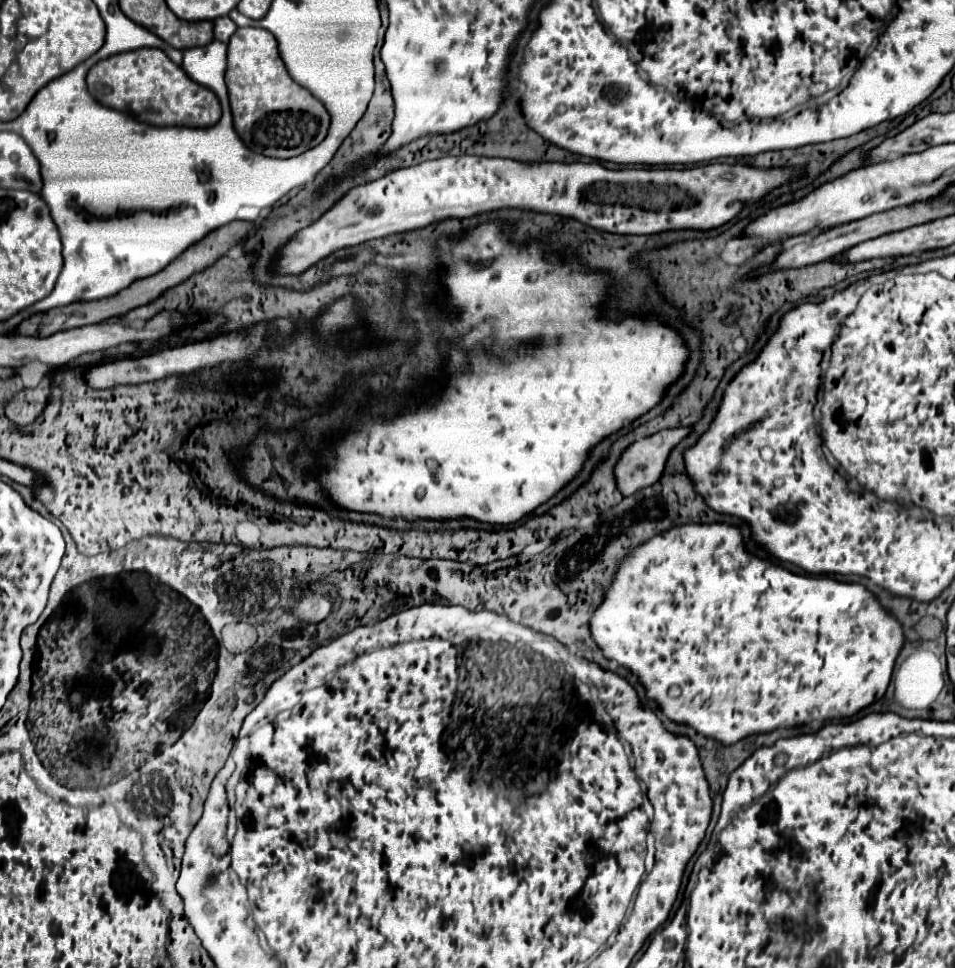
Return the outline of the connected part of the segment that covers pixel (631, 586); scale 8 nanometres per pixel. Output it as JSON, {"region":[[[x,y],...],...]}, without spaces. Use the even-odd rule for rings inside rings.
{"region":[[[721,523],[673,527],[671,531],[665,531],[649,539],[641,547],[637,547],[619,567],[609,593],[605,593],[603,605],[593,613],[591,633],[595,643],[603,649],[603,653],[609,659],[615,659],[617,663],[629,667],[633,673],[639,675],[641,683],[647,689],[647,697],[655,699],[661,711],[671,721],[687,723],[695,727],[699,733],[703,733],[705,737],[719,739],[727,745],[737,743],[751,733],[773,731],[781,725],[791,727],[791,725],[803,725],[817,719],[833,719],[833,717],[857,713],[859,709],[871,705],[875,699],[883,697],[893,673],[895,659],[903,647],[903,631],[899,621],[891,617],[885,609],[881,609],[879,603],[873,599],[873,593],[869,593],[865,587],[857,583],[839,583],[829,577],[797,575],[767,559],[749,555],[743,547],[739,529],[731,525],[721,525]],[[671,687],[677,687],[679,695],[669,695]]]}

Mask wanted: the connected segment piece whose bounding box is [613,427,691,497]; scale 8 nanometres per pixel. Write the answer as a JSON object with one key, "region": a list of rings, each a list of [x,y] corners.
{"region":[[[679,427],[679,429],[663,429],[651,437],[645,437],[645,439],[639,439],[635,443],[631,443],[623,453],[621,453],[621,459],[615,463],[615,469],[613,469],[613,477],[617,479],[617,489],[621,491],[623,497],[627,495],[633,495],[635,491],[643,489],[643,487],[649,487],[653,485],[661,473],[663,473],[663,467],[665,467],[665,459],[669,455],[669,451],[685,437],[689,435],[689,427]]]}

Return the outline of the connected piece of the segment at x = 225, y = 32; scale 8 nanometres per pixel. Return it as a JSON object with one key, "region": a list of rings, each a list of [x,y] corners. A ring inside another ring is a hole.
{"region":[[[217,17],[213,23],[215,23],[215,39],[223,43],[227,43],[237,29],[237,25],[229,17]]]}

